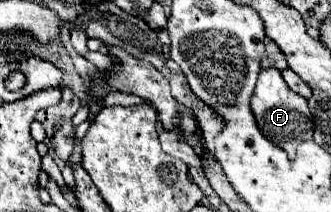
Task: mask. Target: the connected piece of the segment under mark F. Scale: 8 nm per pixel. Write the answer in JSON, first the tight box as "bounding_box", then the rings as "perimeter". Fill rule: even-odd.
{"bounding_box":[251,69,313,159],"perimeter":[[[263,69],[259,73],[259,81],[257,81],[255,93],[251,97],[251,109],[253,109],[253,115],[255,115],[257,125],[263,131],[263,135],[271,143],[275,143],[283,151],[287,151],[287,155],[291,159],[295,159],[297,147],[303,141],[309,141],[313,137],[313,117],[307,107],[307,101],[287,87],[287,83],[281,77],[281,71],[277,71],[277,69]]]}

